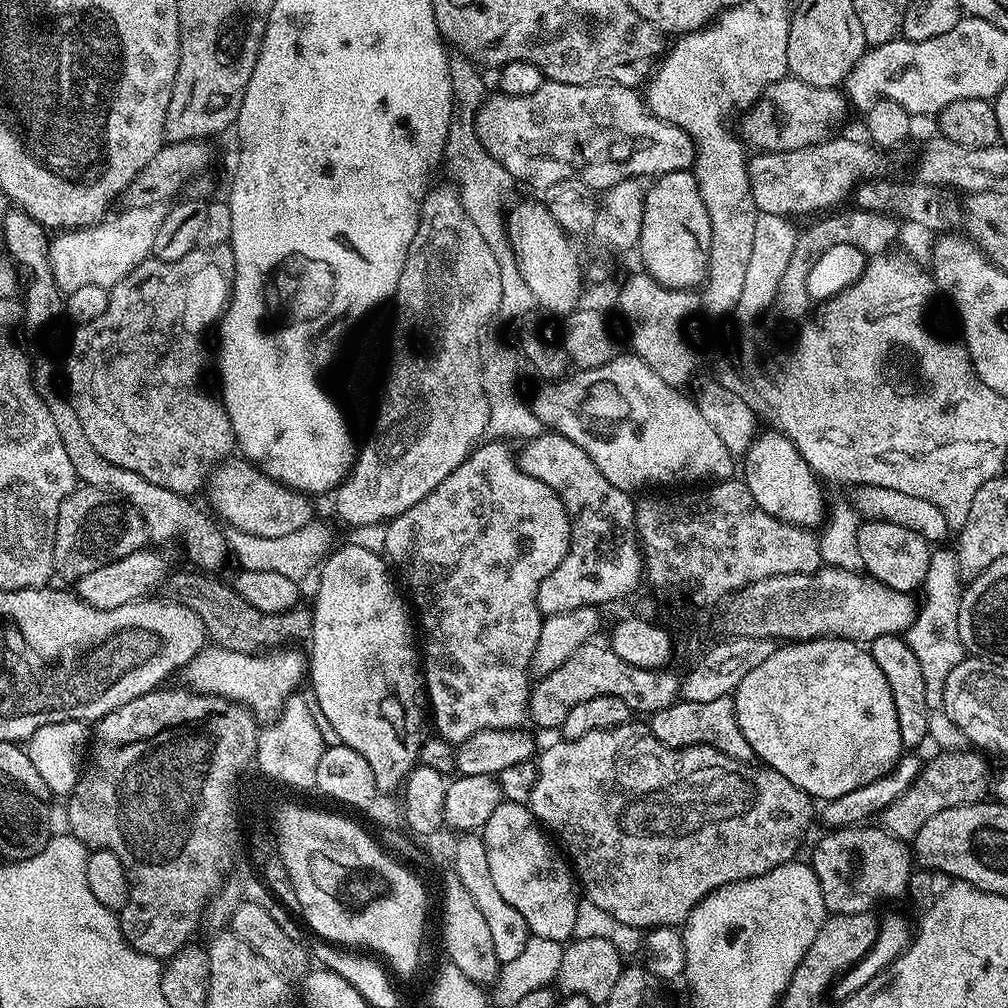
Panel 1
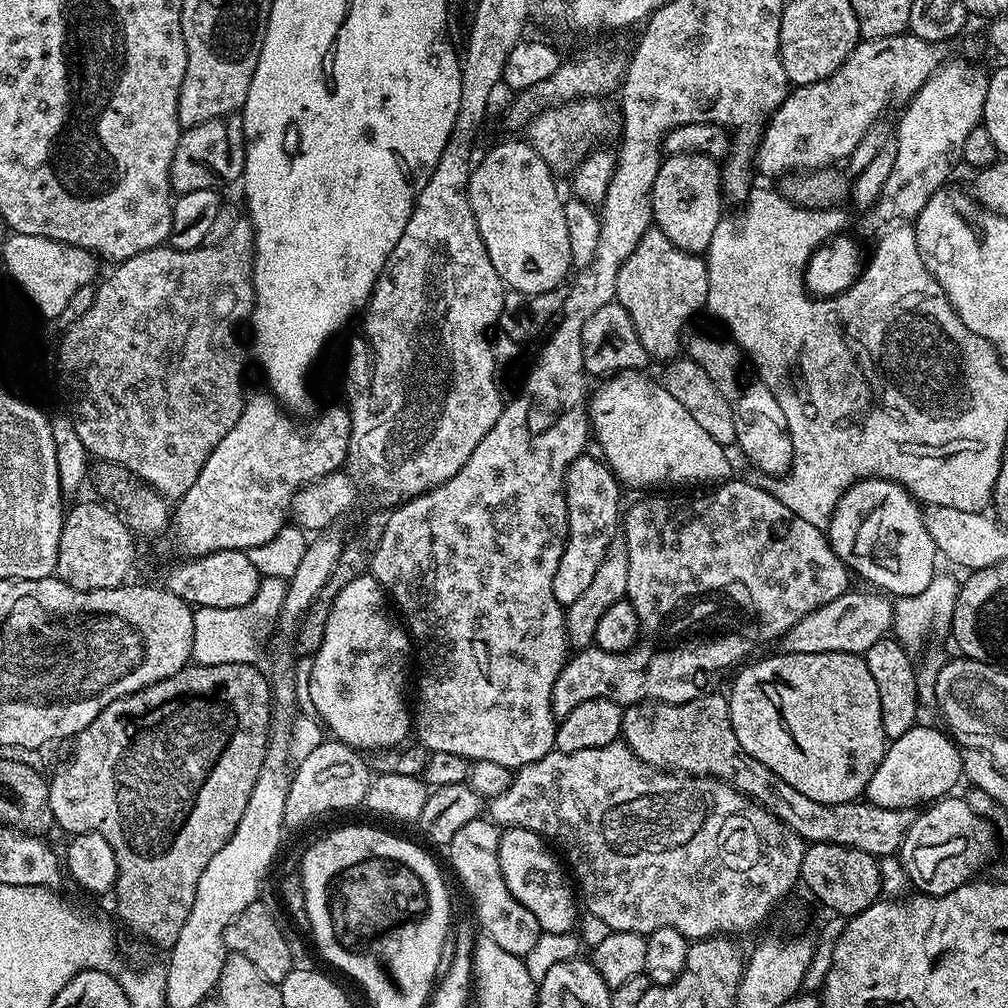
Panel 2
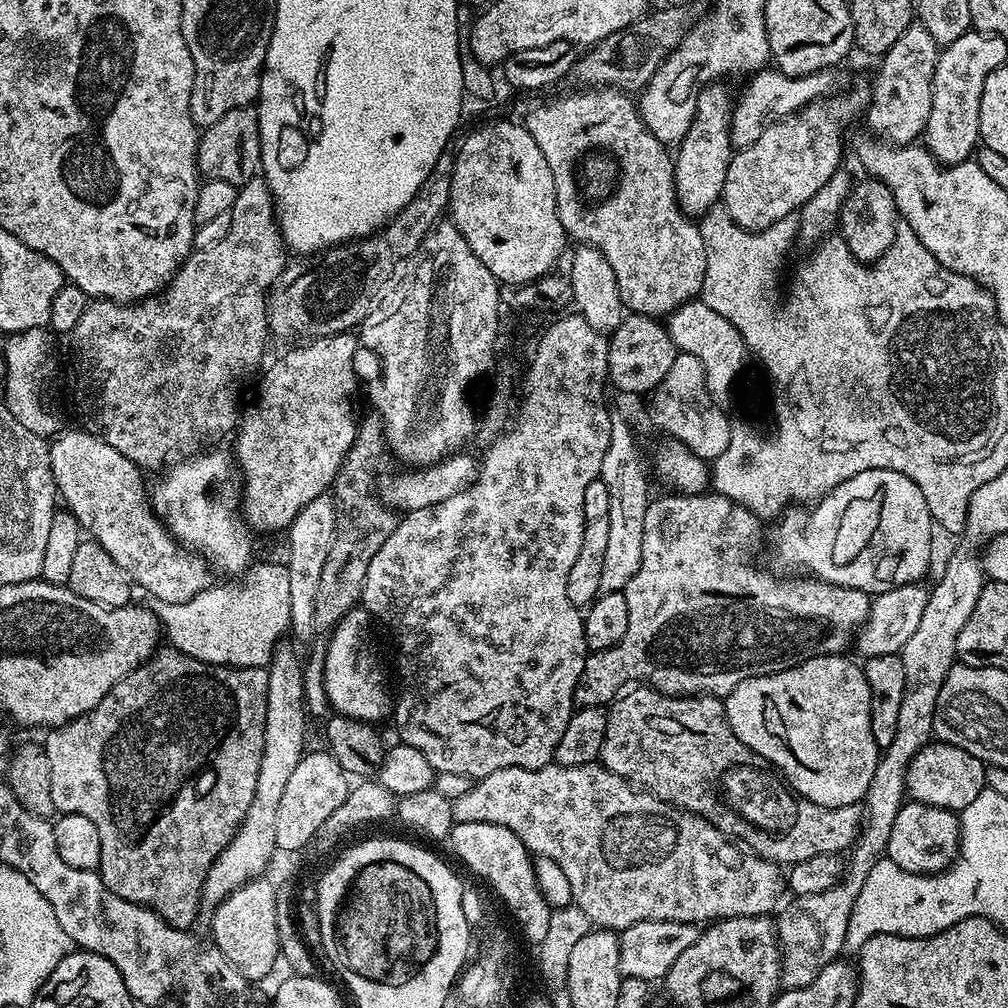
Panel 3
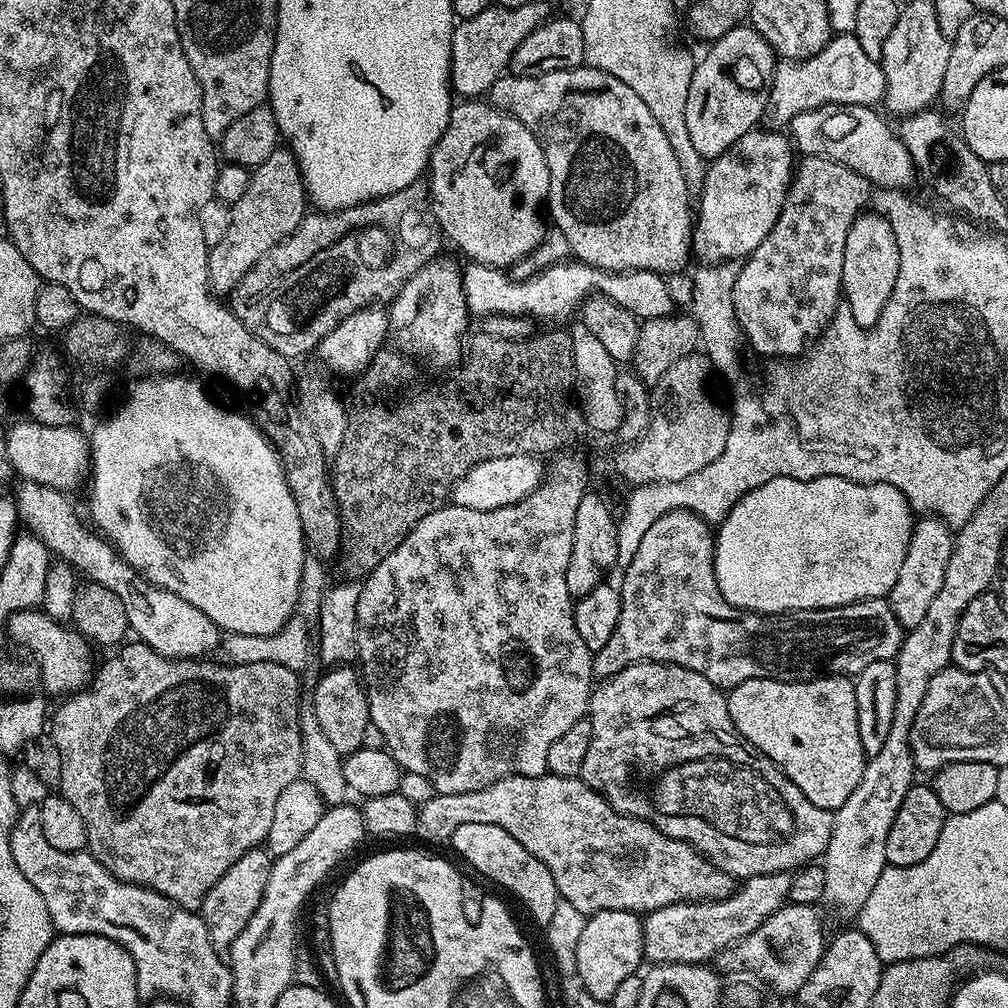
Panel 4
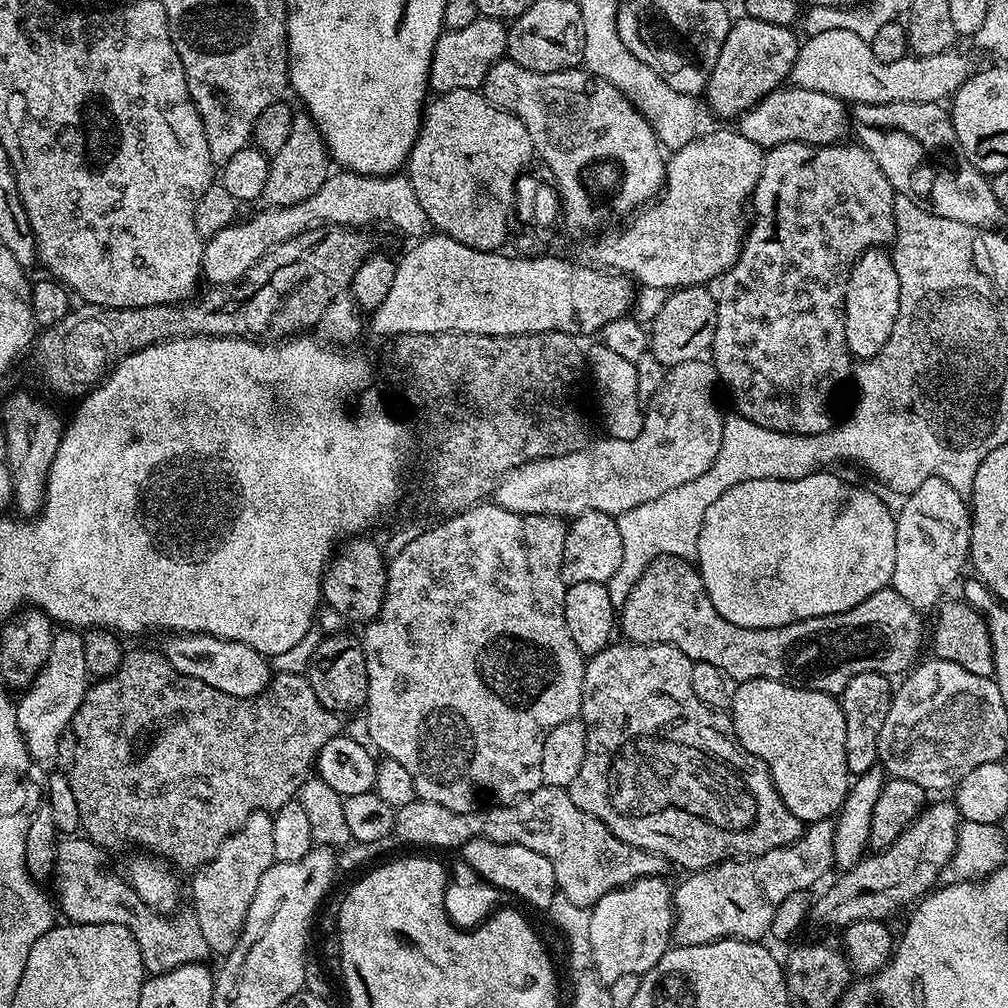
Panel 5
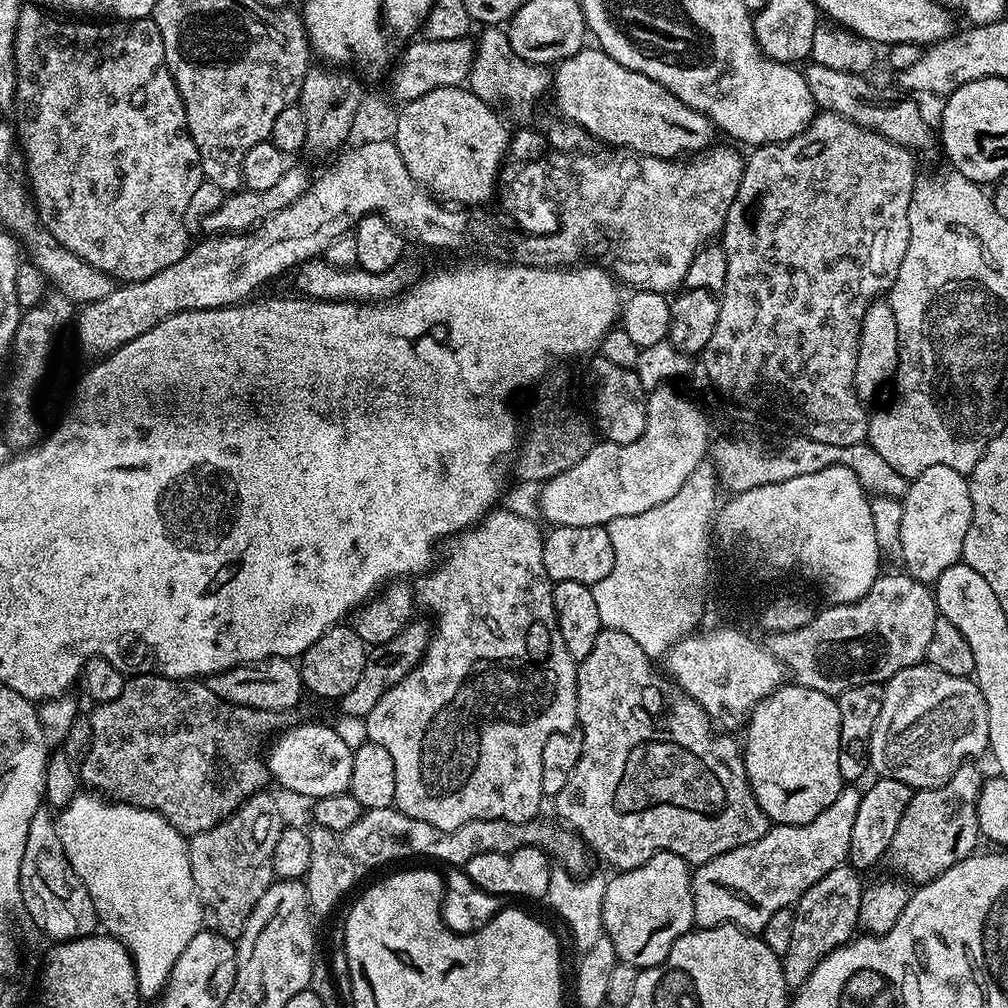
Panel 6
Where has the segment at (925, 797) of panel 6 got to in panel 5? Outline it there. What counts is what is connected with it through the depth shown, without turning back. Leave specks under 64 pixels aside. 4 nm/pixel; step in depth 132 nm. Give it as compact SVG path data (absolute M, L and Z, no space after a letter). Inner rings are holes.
M951 799L931 804L920 809L916 821L891 846L873 851L852 868L843 869L828 892L815 897L811 919L821 920L826 927L837 930L863 920L887 921L899 908L907 909L933 891L938 884L936 879L945 875L956 850L962 821Z

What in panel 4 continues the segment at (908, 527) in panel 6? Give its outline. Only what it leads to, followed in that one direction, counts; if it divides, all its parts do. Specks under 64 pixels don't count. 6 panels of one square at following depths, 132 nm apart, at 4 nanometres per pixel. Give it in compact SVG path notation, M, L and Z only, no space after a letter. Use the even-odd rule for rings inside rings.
M931 514L913 523L904 569L898 574L898 582L894 582L891 592L886 597L901 628L907 630L918 626L918 622L922 622L922 617L926 614L926 609L930 607L930 602L934 602L938 590L942 590L942 578L946 578L946 565L952 553L953 539L948 525Z

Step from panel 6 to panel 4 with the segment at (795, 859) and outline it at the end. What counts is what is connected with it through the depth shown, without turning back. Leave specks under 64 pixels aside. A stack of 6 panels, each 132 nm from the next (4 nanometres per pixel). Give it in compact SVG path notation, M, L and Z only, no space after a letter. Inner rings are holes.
M786 872L751 876L721 900L693 900L687 904L662 906L647 913L642 920L645 961L653 965L704 964L711 961L725 948L731 948L746 938L746 934L754 934L770 914L789 903L791 881L792 876Z

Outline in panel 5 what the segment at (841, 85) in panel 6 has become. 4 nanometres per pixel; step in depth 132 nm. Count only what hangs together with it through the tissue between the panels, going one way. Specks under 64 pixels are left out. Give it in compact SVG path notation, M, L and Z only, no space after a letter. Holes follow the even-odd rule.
M890 102L885 104L857 104L851 109L850 124L854 129L855 139L861 148L865 148L874 158L874 162L878 162L878 166L882 166L882 170L886 174L886 178L892 184L893 193L914 199L916 196L924 196L926 192L933 189L936 181L939 180L939 174L930 174L928 168L924 168L924 160L918 164L920 160L920 150L918 146L908 140L906 136L900 134L882 134L880 130L884 128L892 128L892 114L888 114Z

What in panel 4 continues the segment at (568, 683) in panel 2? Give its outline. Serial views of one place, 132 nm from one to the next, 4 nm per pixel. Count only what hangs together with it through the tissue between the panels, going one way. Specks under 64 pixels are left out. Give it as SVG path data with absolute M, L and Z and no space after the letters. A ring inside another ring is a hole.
M686 508L670 510L662 514L642 534L642 542L638 542L638 554L623 569L624 581L618 584L620 589L620 613L618 614L618 626L614 626L614 634L610 634L610 642L602 646L602 650L594 653L592 658L592 675L597 681L608 680L612 676L617 676L626 666L631 664L643 664L651 662L654 664L677 664L686 670L694 670L702 674L711 684L715 684L721 690L731 690L737 688L742 682L762 678L763 680L811 680L821 674L839 674L849 678L854 678L870 662L882 662L883 660L895 661L896 656L900 653L900 647L906 635L905 629L901 628L896 616L892 613L892 606L887 599L879 600L859 600L856 604L847 604L837 608L815 608L814 610L802 610L801 612L785 612L778 616L762 616L758 612L744 612L740 608L730 606L722 598L718 590L718 582L714 578L714 532L708 521L703 520L701 516L696 516Z

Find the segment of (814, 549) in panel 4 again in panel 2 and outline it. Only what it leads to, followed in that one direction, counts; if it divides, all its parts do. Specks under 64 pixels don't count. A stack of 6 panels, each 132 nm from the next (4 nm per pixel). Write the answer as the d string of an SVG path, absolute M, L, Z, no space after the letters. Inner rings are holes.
M875 478L870 480L858 480L855 484L851 484L844 493L840 496L840 500L836 504L836 509L832 511L832 517L828 520L826 529L828 544L834 550L834 554L838 559L844 563L845 566L853 573L856 572L864 580L869 580L873 589L879 590L884 594L891 594L893 597L899 598L902 596L913 596L914 594L922 594L922 590L926 590L926 586L930 586L932 577L937 575L938 568L936 568L936 560L938 561L938 553L934 542L930 538L930 530L926 530L924 525L924 513L921 505L918 503L916 497L907 492L902 485L895 484L893 480L877 480ZM860 504L868 504L868 513L860 520Z

